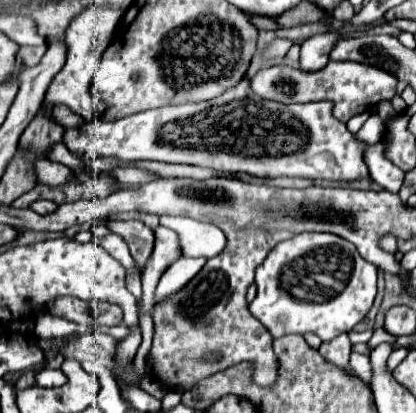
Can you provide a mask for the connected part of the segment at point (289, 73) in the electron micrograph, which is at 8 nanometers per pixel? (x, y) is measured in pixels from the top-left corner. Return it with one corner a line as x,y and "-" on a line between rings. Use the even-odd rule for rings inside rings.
331,60
319,72
303,72
299,68
289,68
289,66
273,66
273,68
261,70
251,80
251,88
261,98
283,102
283,104
329,100
329,102
333,102
335,118
347,122
349,118
353,118
361,112
367,112
369,108
377,106
379,102
391,100
397,94
397,82
399,82
397,76
393,76
387,70
381,70
377,66
369,66
369,64
361,64
361,62

